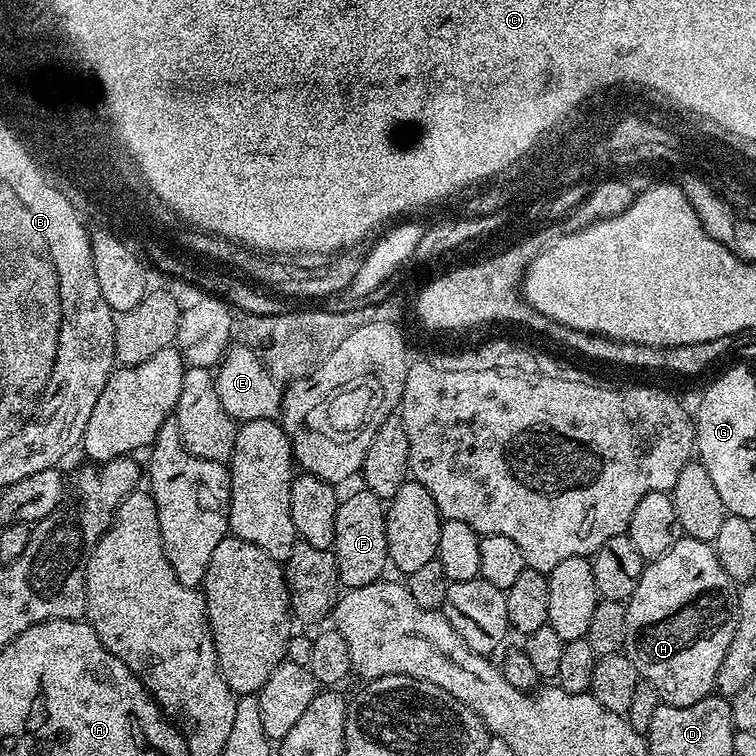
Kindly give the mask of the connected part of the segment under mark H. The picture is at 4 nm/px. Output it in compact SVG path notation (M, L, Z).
M687 538L677 539L666 554L645 563L642 578L634 594L626 602L626 642L623 655L634 662L640 680L650 682L661 701L674 706L694 706L702 698L713 695L718 666L730 650L736 629L737 585L722 570L712 544Z

